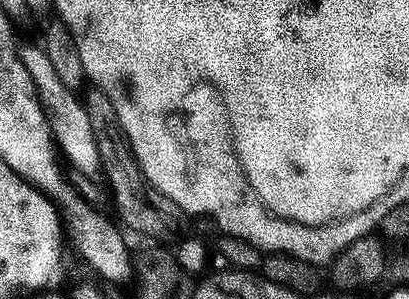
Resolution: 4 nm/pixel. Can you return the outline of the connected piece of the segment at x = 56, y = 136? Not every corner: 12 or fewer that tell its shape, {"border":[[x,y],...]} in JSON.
{"border":[[40,44],[20,46],[52,138],[81,175],[101,168],[84,100]]}

